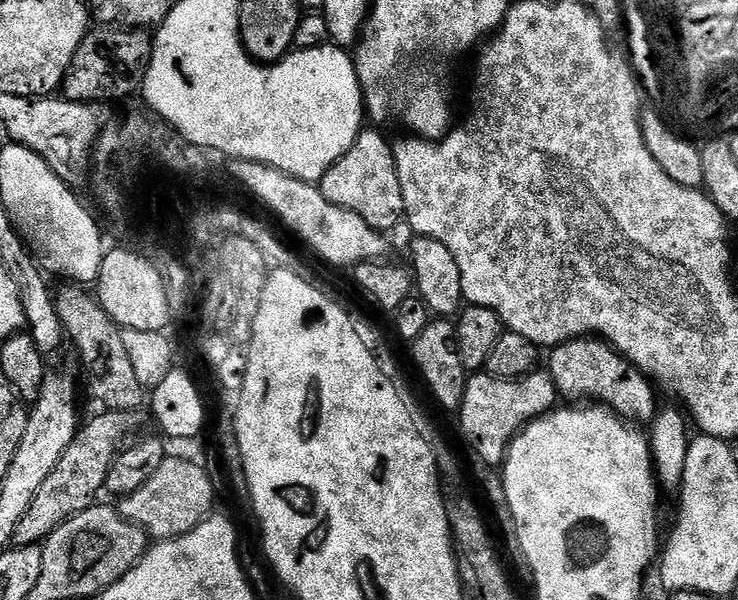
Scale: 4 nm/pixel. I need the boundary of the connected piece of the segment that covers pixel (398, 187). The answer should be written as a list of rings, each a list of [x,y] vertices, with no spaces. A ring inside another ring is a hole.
[[[365,127],[358,134],[354,146],[350,146],[350,150],[346,150],[346,154],[342,154],[342,158],[338,158],[330,170],[326,170],[324,177],[318,181],[318,187],[334,206],[358,214],[362,222],[377,232],[388,234],[399,220],[401,223],[405,219],[402,182],[398,178],[393,145],[390,140],[388,144],[382,133],[375,132],[380,130],[372,128]]]

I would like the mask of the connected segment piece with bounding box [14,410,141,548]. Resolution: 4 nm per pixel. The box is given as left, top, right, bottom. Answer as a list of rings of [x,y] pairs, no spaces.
[[[100,410],[97,413],[93,420],[85,419],[81,423],[76,437],[70,442],[70,446],[66,446],[66,454],[58,458],[58,466],[50,470],[50,478],[46,478],[46,482],[42,482],[42,490],[34,494],[30,510],[22,514],[22,522],[18,522],[16,527],[15,547],[25,548],[47,540],[48,535],[57,526],[66,523],[71,516],[77,516],[82,510],[92,507],[99,497],[96,495],[105,491],[104,479],[108,476],[112,461],[116,459],[116,453],[121,445],[137,435],[135,432],[140,428],[141,413],[107,410]]]

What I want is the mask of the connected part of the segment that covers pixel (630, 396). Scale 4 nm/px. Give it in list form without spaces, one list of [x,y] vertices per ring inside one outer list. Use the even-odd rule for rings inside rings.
[[[581,338],[557,344],[546,365],[557,393],[568,402],[599,402],[612,409],[621,420],[644,426],[656,419],[658,403],[653,381],[639,372],[610,344],[599,338]],[[637,420],[637,421],[636,421]],[[645,423],[645,424],[644,424]]]

